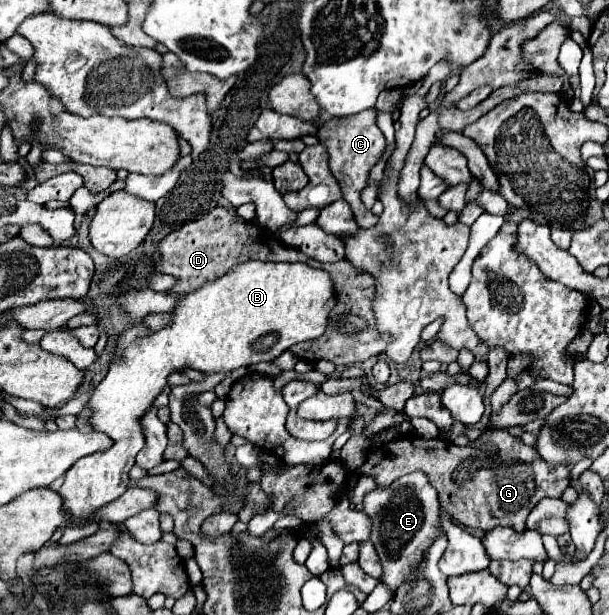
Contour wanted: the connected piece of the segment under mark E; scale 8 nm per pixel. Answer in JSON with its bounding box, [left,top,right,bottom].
[363,472,443,592]

